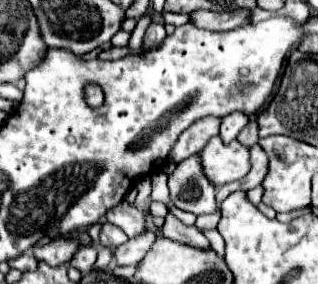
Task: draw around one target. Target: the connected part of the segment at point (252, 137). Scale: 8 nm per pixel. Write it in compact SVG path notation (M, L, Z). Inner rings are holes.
M251 119L243 129L241 129L241 133L237 135L237 141L241 143L241 145L245 145L245 147L253 147L257 141L259 141L259 127L257 127L257 121L255 119Z

